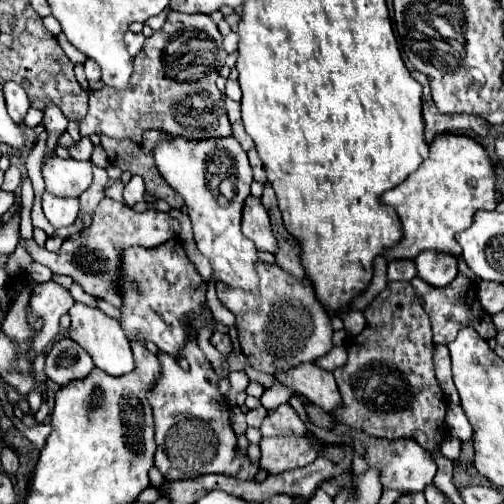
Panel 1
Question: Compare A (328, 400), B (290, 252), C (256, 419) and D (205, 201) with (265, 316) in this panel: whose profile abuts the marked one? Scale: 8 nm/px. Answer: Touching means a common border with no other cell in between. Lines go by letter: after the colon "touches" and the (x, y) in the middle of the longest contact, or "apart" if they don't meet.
A: touches (303, 363)
B: touches (290, 273)
C: apart
D: touches (240, 287)

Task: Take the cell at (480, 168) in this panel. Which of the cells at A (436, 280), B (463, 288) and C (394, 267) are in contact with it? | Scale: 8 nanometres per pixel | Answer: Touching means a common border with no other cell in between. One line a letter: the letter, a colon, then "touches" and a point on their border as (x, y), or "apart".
A: touches (436, 250)
B: apart
C: touches (401, 258)

